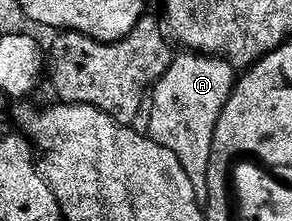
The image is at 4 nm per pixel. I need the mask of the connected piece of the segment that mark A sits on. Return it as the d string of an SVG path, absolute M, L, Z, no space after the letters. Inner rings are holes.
M190 51L176 56L171 65L165 71L165 75L153 86L154 110L149 119L149 136L161 147L169 147L177 159L181 159L181 167L185 167L185 175L189 175L189 183L193 183L193 195L200 203L207 199L207 172L209 171L209 159L213 151L213 135L217 127L217 119L221 119L221 111L225 103L231 98L231 92L235 89L237 70L228 61L220 57L204 57Z

